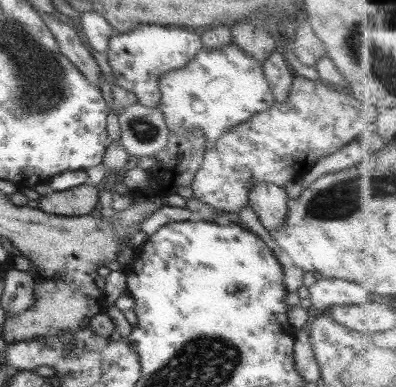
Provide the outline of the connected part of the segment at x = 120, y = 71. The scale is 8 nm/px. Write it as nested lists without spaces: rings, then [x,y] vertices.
[[[137,25],[127,33],[115,32],[109,37],[106,62],[117,86],[133,93],[137,97],[135,103],[155,109],[160,104],[161,97],[157,87],[159,78],[165,73],[187,66],[187,62],[203,49],[199,37],[200,35],[179,27]]]

